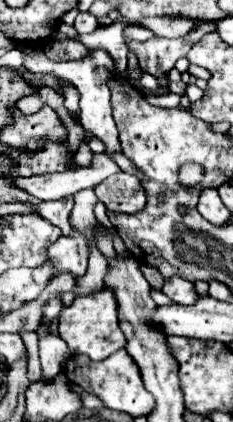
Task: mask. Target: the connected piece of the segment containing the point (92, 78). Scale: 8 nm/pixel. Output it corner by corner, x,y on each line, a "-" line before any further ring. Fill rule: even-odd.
22,46
20,50
24,52
24,68
28,72
56,74
56,76
60,76
64,80
70,80
78,88
78,92
80,92
80,116
78,116
78,120
80,120
82,128
92,132
96,138
100,138
106,144
108,152
122,152
120,142
118,142
118,130
116,130
116,124
112,120
110,90
108,90
108,80
114,78
114,74
116,74
112,56
104,48
94,48
94,50
88,50
88,54
82,60
54,62
54,60
48,60
42,50
30,52
30,48
26,48
26,46
-
26,62
28,62
28,66
26,66

